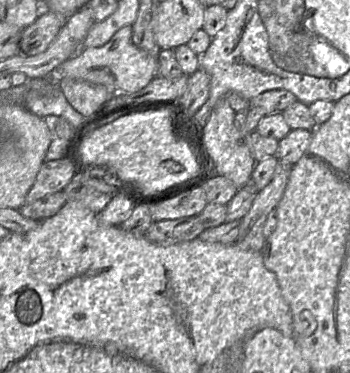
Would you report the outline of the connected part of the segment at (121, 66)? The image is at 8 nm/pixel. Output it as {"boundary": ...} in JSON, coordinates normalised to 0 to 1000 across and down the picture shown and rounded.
{"boundary":[[[366,67],[340,78],[303,118],[226,134],[209,153],[166,174],[140,201],[143,209],[111,214],[169,220],[183,209],[200,209],[320,233],[329,252],[386,249],[449,204],[449,182],[451,155],[429,150],[383,121],[377,67]]]}

